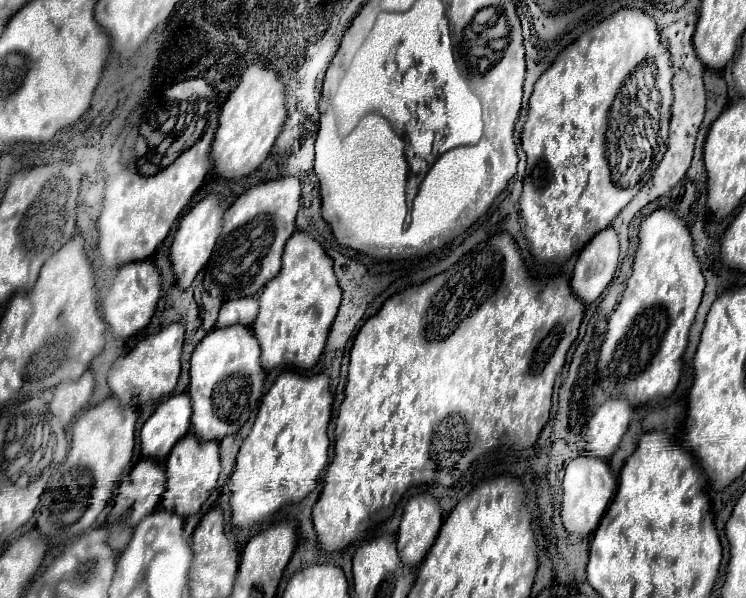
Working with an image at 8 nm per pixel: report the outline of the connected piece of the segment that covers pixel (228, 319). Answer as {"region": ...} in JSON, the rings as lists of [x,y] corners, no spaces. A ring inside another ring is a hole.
{"region":[[[244,296],[236,300],[228,300],[220,308],[220,316],[216,326],[234,326],[234,324],[244,324],[250,326],[258,316],[258,298],[256,296]]]}

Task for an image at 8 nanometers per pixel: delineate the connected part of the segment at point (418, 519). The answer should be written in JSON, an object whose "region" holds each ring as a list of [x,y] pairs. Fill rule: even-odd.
{"region":[[[432,494],[408,500],[398,530],[398,552],[404,564],[418,566],[432,548],[442,526],[442,510]]]}

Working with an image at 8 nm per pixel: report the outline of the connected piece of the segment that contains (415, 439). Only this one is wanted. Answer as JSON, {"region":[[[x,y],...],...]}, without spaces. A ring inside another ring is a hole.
{"region":[[[508,232],[496,234],[486,242],[480,242],[476,248],[472,248],[458,264],[454,264],[450,270],[434,276],[419,285],[414,285],[394,294],[384,302],[380,312],[372,316],[356,334],[354,346],[350,350],[350,366],[348,366],[348,384],[346,384],[346,398],[338,410],[336,418],[336,442],[334,442],[334,460],[326,468],[324,474],[324,488],[314,504],[312,520],[314,530],[318,534],[318,542],[324,550],[344,550],[350,542],[361,538],[362,534],[369,532],[371,527],[388,520],[392,516],[392,508],[396,506],[398,498],[414,484],[424,484],[424,480],[432,480],[436,476],[436,468],[444,472],[444,468],[456,468],[460,460],[468,460],[468,452],[476,452],[476,444],[484,440],[484,452],[488,452],[492,446],[506,442],[512,448],[528,448],[538,440],[538,434],[548,424],[550,418],[550,398],[552,388],[556,382],[556,376],[564,368],[566,352],[574,344],[578,336],[578,328],[584,316],[584,304],[580,298],[572,292],[570,280],[566,276],[556,276],[544,282],[534,280],[522,262],[520,250],[512,236]]]}

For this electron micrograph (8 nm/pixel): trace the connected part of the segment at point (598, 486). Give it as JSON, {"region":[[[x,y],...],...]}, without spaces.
{"region":[[[578,456],[572,460],[572,464],[566,466],[564,474],[564,498],[562,498],[562,522],[564,528],[570,534],[570,540],[578,540],[588,536],[598,528],[598,522],[602,520],[614,492],[616,492],[616,476],[610,470],[608,460],[600,460],[594,456]]]}

